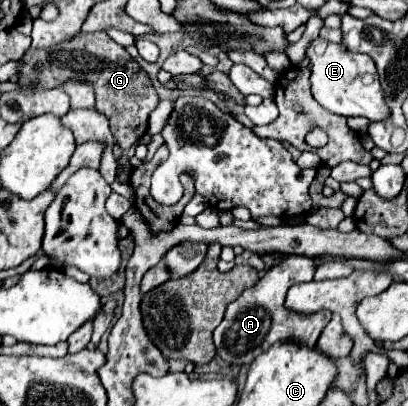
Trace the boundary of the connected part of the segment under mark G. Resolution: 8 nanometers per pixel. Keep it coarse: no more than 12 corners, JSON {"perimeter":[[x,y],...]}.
{"perimeter":[[105,32],[25,52],[27,86],[85,76],[115,142],[147,132],[159,98]]}

